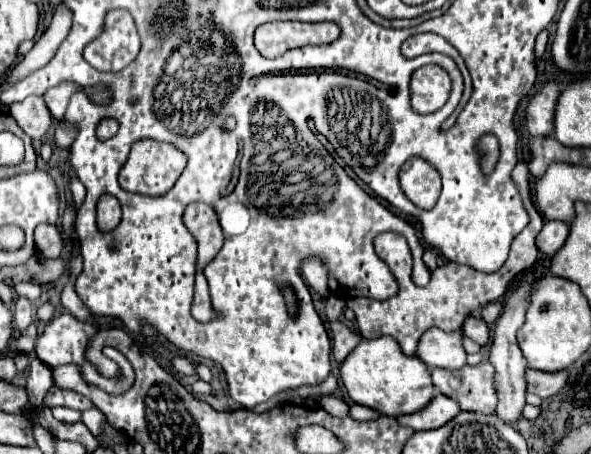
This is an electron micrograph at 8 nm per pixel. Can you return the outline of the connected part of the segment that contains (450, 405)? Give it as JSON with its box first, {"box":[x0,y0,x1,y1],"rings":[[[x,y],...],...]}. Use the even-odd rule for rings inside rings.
{"box":[398,394,460,430],"rings":[[[436,394],[426,408],[408,416],[400,416],[398,420],[402,426],[410,426],[414,430],[436,430],[446,422],[450,422],[458,412],[460,412],[460,406],[454,400],[442,394]]]}

